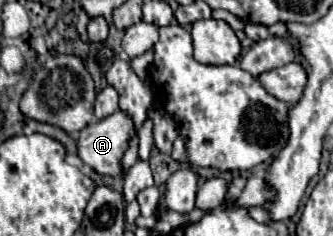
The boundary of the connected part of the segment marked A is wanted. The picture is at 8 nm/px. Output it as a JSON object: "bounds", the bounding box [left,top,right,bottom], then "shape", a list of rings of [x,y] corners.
{"bounds":[77,110,135,178],"shape":[[[117,110],[83,128],[77,138],[79,158],[95,172],[115,178],[119,176],[119,160],[123,158],[131,136],[135,136],[131,118],[127,112]]]}

